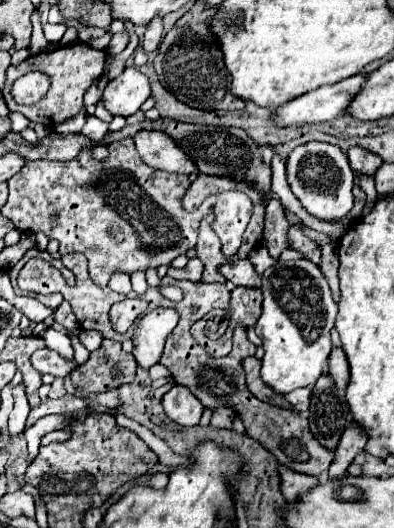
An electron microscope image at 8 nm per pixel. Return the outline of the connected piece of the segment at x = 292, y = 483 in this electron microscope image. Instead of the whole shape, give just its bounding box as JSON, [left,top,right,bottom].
[280,466,320,504]

